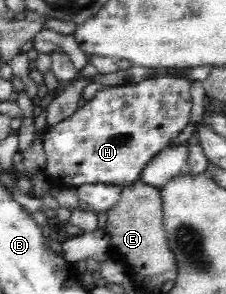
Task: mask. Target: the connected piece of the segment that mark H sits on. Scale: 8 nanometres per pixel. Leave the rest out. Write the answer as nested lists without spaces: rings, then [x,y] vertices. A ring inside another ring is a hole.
[[[155,75],[149,77],[141,82],[133,84],[122,84],[111,87],[110,89],[100,89],[100,93],[96,93],[96,96],[87,102],[83,107],[78,107],[75,113],[64,119],[61,123],[57,125],[50,126],[46,135],[42,138],[42,146],[45,154],[45,169],[44,173],[46,176],[53,180],[58,179],[62,181],[66,186],[80,187],[84,184],[95,184],[95,183],[105,183],[106,185],[121,185],[126,188],[131,184],[137,183],[138,177],[140,177],[141,169],[144,170],[144,164],[148,164],[160,151],[169,147],[171,139],[177,137],[189,124],[191,117],[191,110],[193,107],[193,98],[190,94],[190,81],[185,77],[180,77],[178,75]]]

